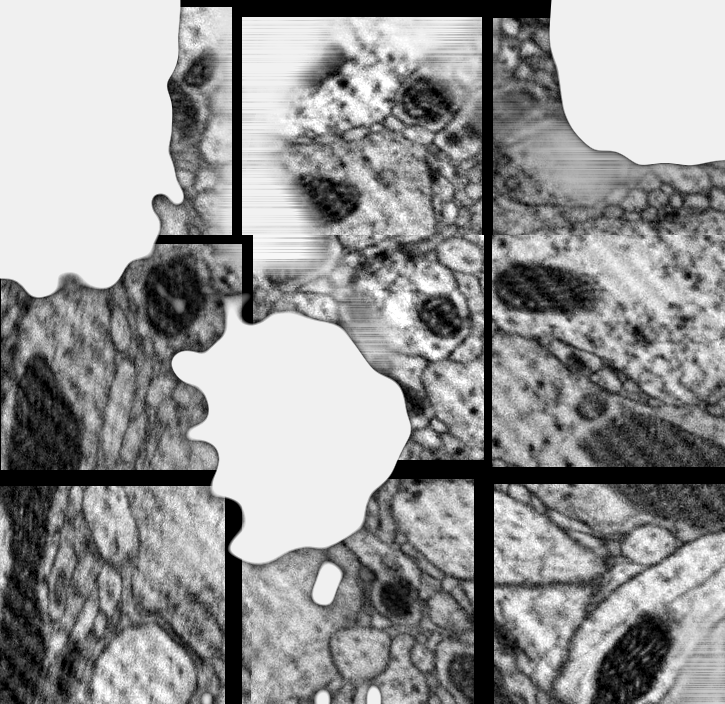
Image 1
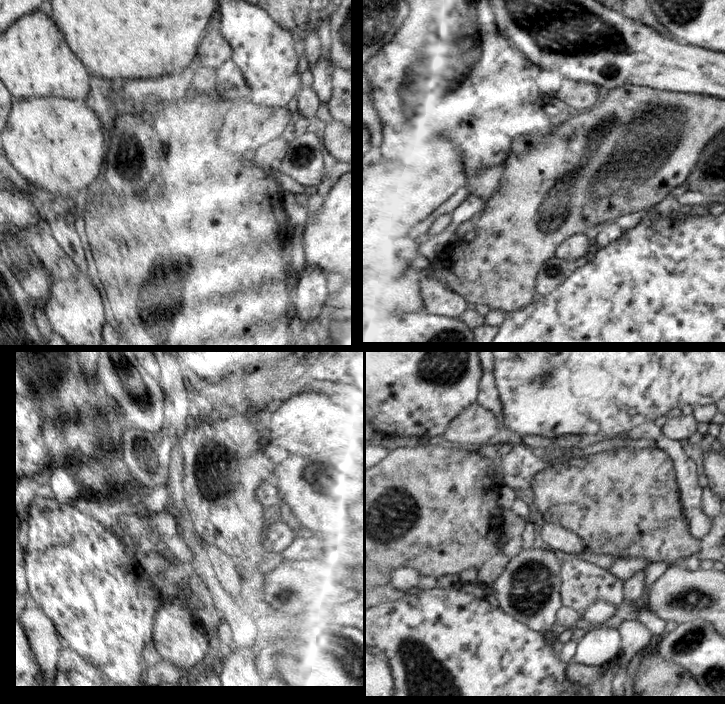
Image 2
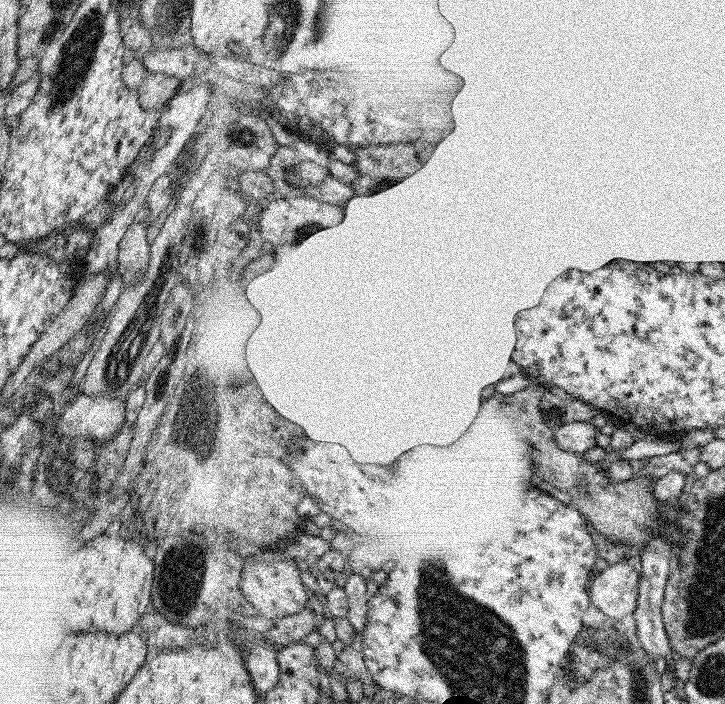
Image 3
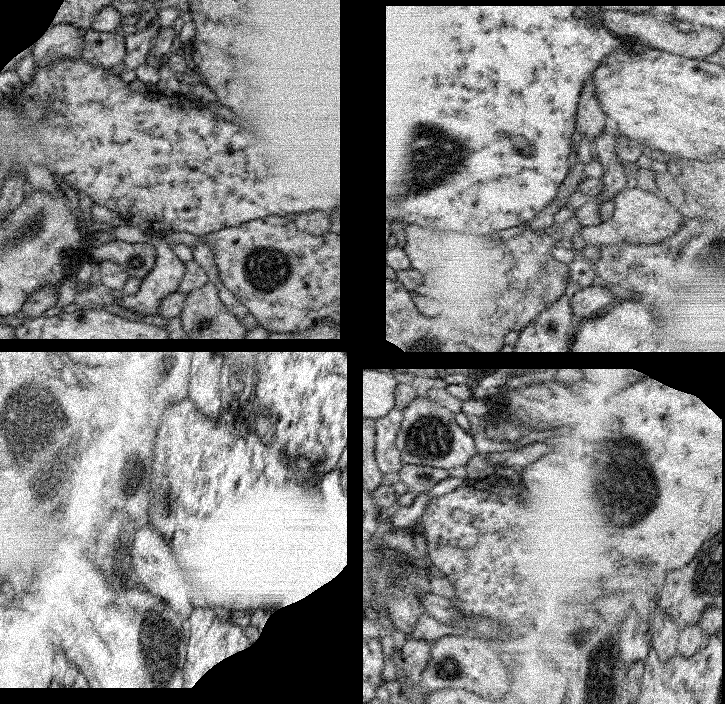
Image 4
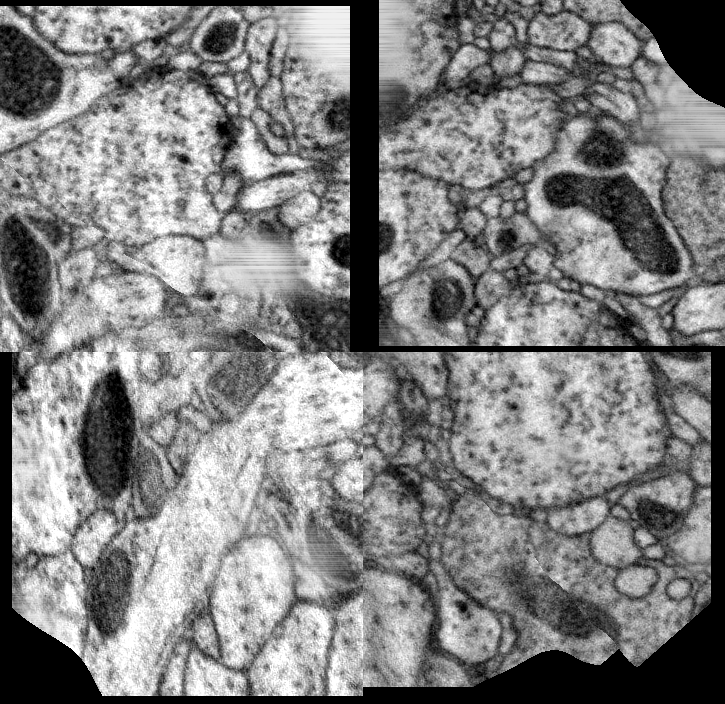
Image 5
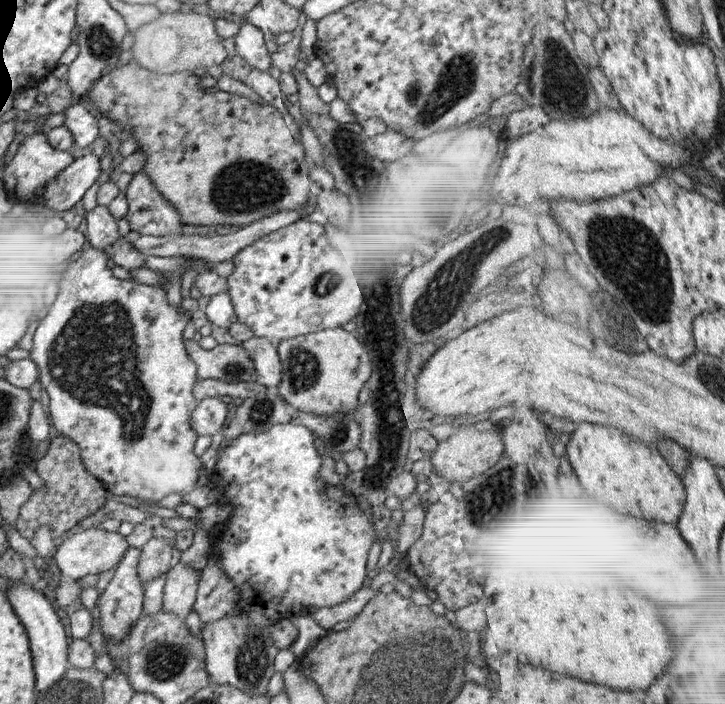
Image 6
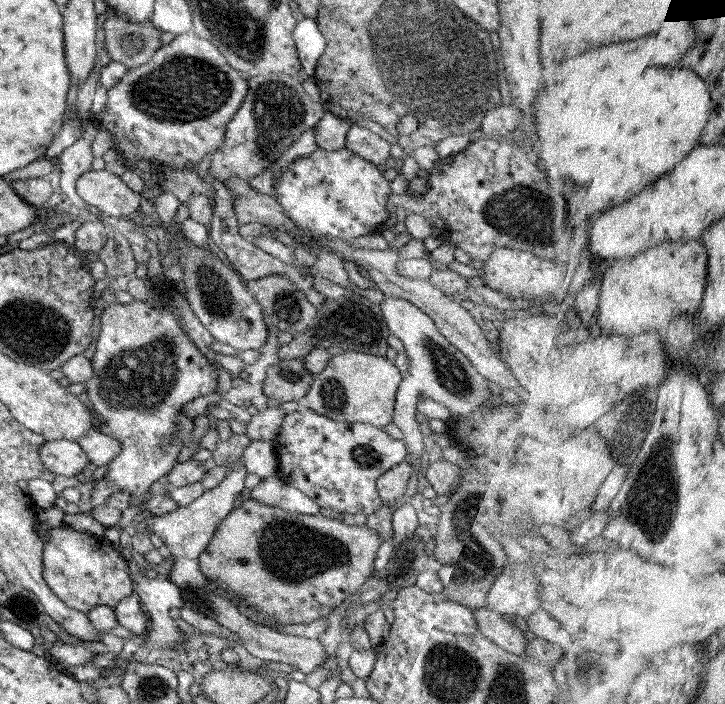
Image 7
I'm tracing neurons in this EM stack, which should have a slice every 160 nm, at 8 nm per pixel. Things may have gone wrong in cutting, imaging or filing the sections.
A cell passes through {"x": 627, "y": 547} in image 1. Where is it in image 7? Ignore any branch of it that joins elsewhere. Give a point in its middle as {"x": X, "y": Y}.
{"x": 103, "y": 190}

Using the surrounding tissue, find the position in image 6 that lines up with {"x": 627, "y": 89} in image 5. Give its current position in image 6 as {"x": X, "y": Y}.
{"x": 31, "y": 330}

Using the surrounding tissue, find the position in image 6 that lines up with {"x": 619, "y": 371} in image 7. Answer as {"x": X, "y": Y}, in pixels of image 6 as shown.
{"x": 593, "y": 371}

